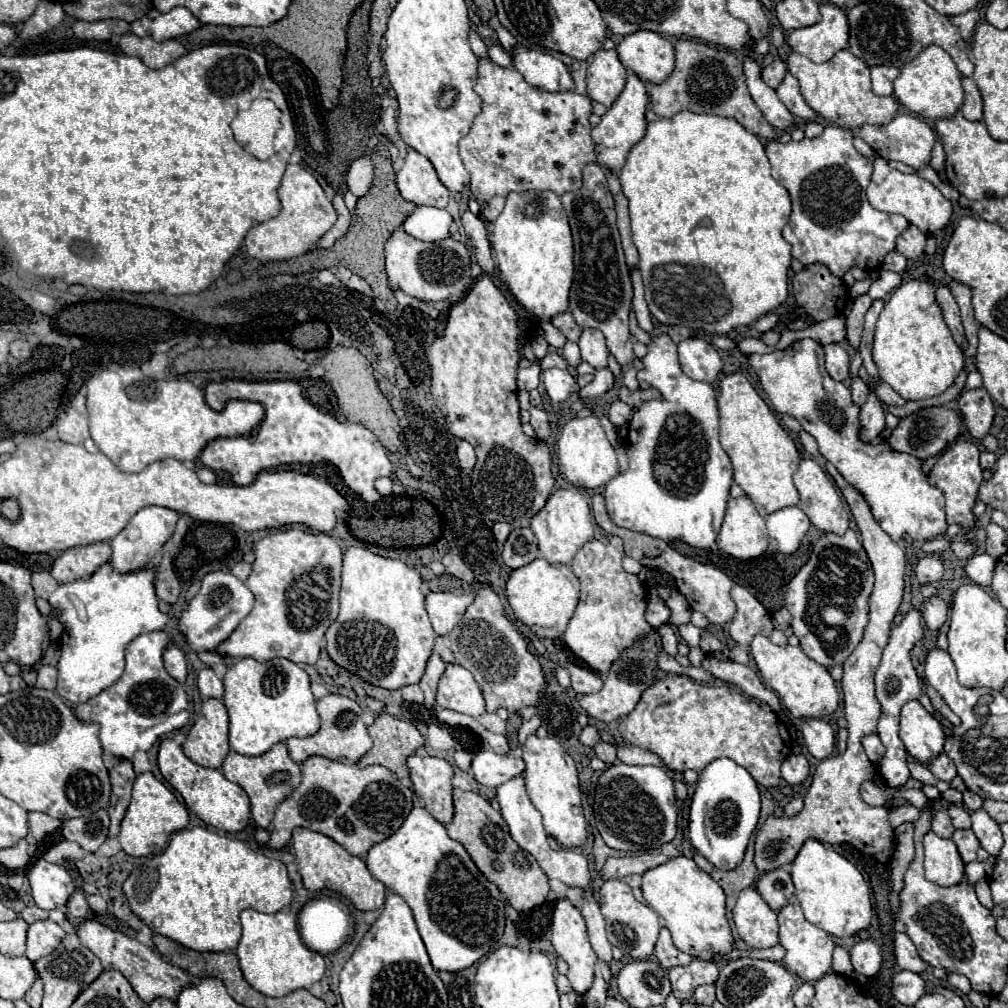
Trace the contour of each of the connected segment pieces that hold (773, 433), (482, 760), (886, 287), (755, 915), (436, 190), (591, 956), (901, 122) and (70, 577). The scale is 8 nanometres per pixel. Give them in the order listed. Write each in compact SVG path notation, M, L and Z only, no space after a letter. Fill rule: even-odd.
M730 374L718 384L720 444L728 452L734 468L734 482L752 498L760 516L798 504L798 490L792 482L800 466L800 452L788 432L778 424L766 402L742 374Z
M480 750L472 760L474 778L490 788L524 774L524 760L514 758L512 754L496 754L492 750Z
M880 270L880 278L876 282L872 282L870 290L868 290L868 296L870 298L886 298L898 284L902 282L902 276L896 274L896 272L886 272L886 270Z
M746 888L740 892L732 914L736 930L748 946L772 948L778 944L776 912L754 888Z
M412 148L408 150L404 168L396 174L396 182L402 198L418 206L446 208L450 200L450 192L440 182L432 162Z
M560 900L556 904L556 910L554 910L554 918L552 918L552 942L554 942L554 950L558 952L558 956L562 956L568 964L568 980L574 988L574 992L578 996L584 996L590 988L592 988L592 982L594 982L594 966L596 966L596 954L590 946L590 940L588 940L588 932L586 932L586 924L584 924L584 918L580 914L578 908L574 908L568 900Z
M898 114L890 124L884 126L872 126L872 124L864 124L858 130L858 136L874 148L874 152L878 152L882 158L888 160L898 160L904 162L908 166L912 166L914 170L922 170L924 166L928 166L930 162L930 152L932 146L936 142L936 134L934 130L920 118L914 114Z
M108 542L76 546L76 548L62 552L56 558L50 574L60 584L74 582L78 578L92 574L92 570L96 570L96 566L100 566L100 562L106 562L110 556L112 556L112 548Z

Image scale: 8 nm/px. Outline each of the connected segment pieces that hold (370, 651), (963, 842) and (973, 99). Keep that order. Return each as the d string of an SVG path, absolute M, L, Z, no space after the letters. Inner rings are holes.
M368 546L349 547L344 552L340 614L326 630L330 658L374 686L396 690L420 682L434 640L418 570L400 560L378 556Z
M956 830L952 840L958 846L958 852L962 856L962 860L968 864L972 860L976 860L976 850L980 848L980 842L976 838L976 834L972 830Z
M962 78L964 86L964 104L960 108L960 114L966 120L982 120L982 96L976 84L970 78Z

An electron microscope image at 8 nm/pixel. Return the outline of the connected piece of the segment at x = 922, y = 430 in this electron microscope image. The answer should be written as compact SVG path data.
M924 408L924 410L918 410L918 412L902 418L902 422L892 430L890 444L892 444L892 448L896 448L900 452L908 452L908 454L924 460L924 458L930 458L930 456L938 454L946 446L946 442L956 440L962 432L964 432L962 418L956 410L950 410L950 408Z

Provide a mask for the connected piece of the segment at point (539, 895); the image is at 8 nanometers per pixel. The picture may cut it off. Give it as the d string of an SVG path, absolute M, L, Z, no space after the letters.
M454 788L454 820L446 826L446 830L450 838L458 840L468 850L478 870L500 888L500 892L519 913L530 912L534 906L540 906L546 900L550 892L548 876L540 870L532 854L524 852L512 840L500 810L492 808L490 802L478 792L464 792Z

